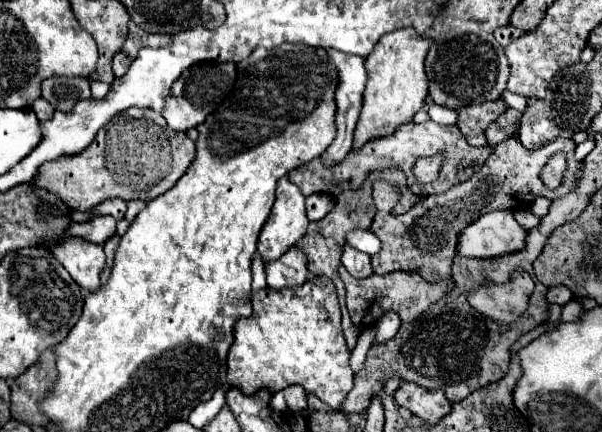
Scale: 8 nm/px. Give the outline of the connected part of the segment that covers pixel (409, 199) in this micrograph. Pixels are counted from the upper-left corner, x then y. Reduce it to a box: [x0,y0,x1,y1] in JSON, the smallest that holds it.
[390,187,420,215]

